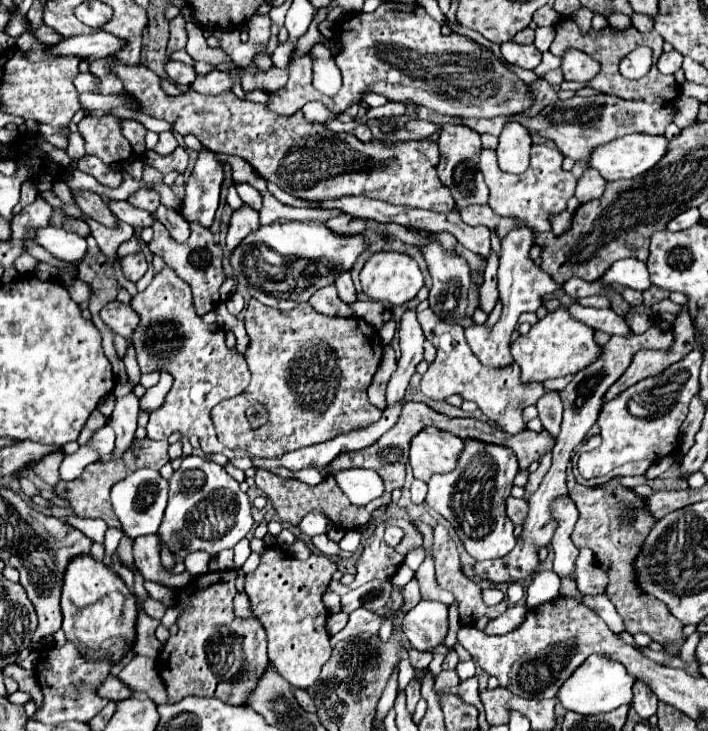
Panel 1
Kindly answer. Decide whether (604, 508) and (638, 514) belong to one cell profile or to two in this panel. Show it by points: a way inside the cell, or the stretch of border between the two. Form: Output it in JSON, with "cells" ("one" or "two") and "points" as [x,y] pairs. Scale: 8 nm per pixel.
{"cells":"one","points":[[621,511]]}

